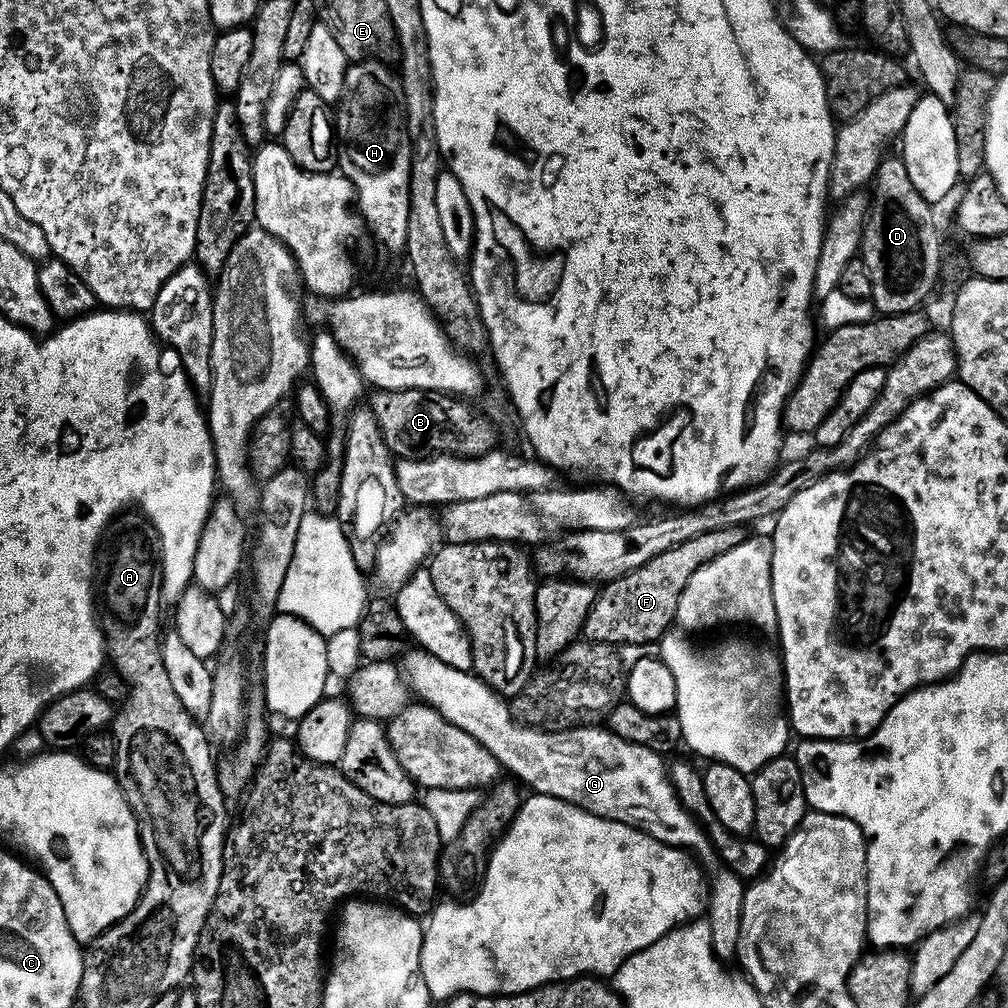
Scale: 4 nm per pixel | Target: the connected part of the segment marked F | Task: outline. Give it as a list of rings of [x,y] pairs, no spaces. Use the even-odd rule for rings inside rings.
[[[741,525],[706,530],[706,534],[689,538],[687,542],[682,542],[682,546],[670,546],[670,550],[658,554],[658,558],[650,558],[650,562],[638,566],[632,572],[607,581],[597,591],[590,614],[586,614],[583,639],[613,646],[657,643],[667,633],[664,631],[673,627],[678,598],[682,590],[686,590],[686,582],[690,582],[694,570],[726,554],[726,550],[734,550],[734,546],[738,546],[744,539],[746,532]]]

